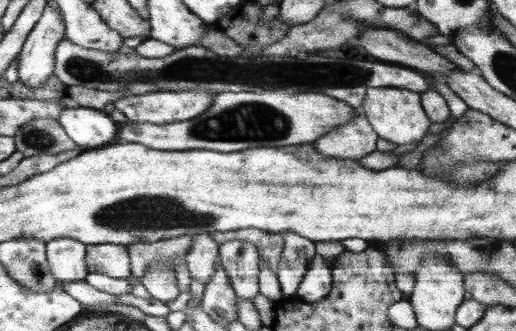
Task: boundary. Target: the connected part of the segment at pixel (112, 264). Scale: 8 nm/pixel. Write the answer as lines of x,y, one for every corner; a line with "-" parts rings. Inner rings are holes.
113,243
89,245
90,251
87,264
91,268
90,273
104,272
113,278
126,278
132,273
130,249
124,245

